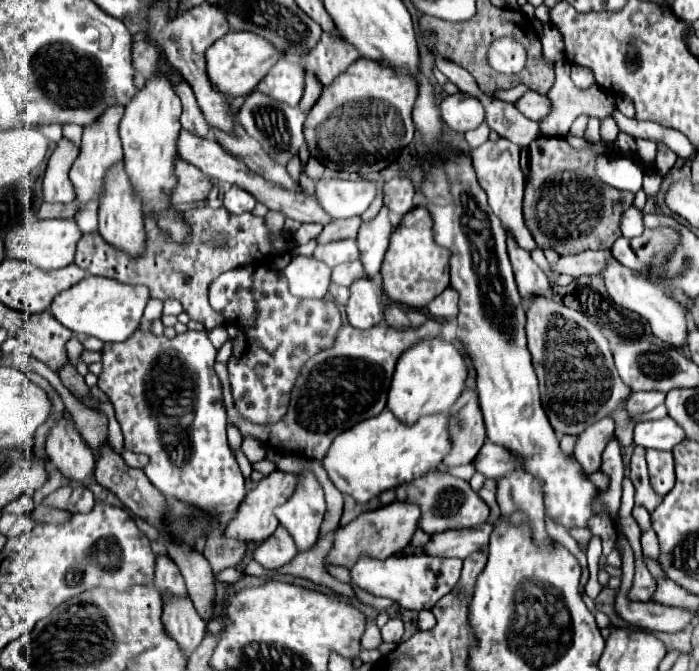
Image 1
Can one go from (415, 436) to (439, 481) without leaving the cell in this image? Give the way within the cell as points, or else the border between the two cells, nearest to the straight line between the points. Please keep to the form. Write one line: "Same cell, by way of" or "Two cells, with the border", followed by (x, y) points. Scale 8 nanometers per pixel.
Two cells, with the border (396, 490), (402, 484), (412, 482), (416, 478), (421, 478), (432, 468), (441, 467)

